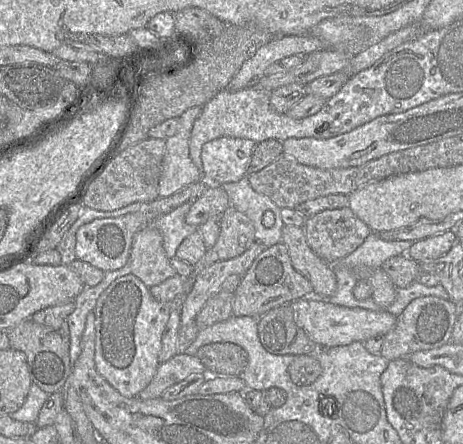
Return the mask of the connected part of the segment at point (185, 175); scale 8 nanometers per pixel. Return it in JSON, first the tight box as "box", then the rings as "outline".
{"box":[158,106,202,197],"outline":[[[202,106],[187,109],[178,117],[176,134],[165,140],[165,153],[158,185],[159,197],[168,197],[202,178],[202,172],[198,170],[189,155],[190,133],[201,112]]]}

